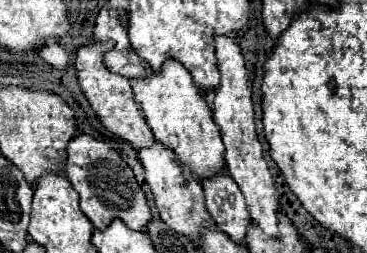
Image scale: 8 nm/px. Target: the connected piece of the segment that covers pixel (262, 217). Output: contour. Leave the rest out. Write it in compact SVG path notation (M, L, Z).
M217 34L215 36L215 56L217 56L217 68L221 72L221 82L215 88L215 110L213 120L221 130L221 138L225 144L225 164L233 180L239 184L249 214L253 222L257 222L265 234L279 236L277 230L277 214L279 214L279 194L275 190L275 180L267 168L267 162L263 160L263 150L255 134L255 114L253 114L253 100L251 90L247 84L247 70L245 60L241 56L241 48L235 38Z

